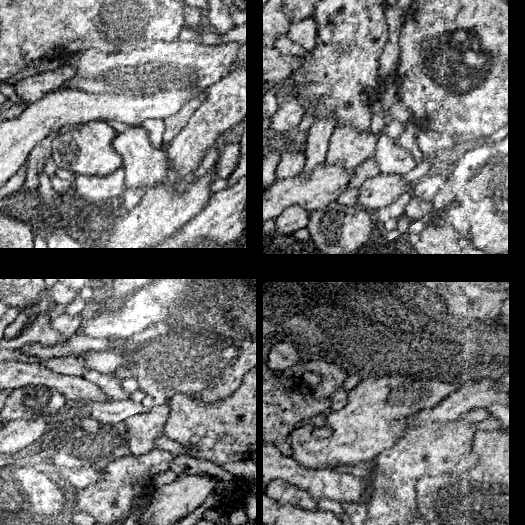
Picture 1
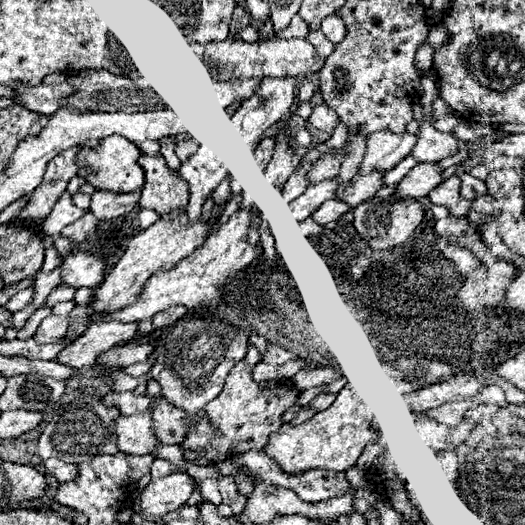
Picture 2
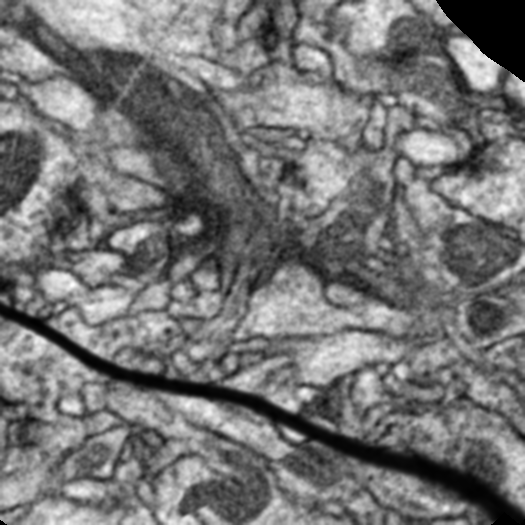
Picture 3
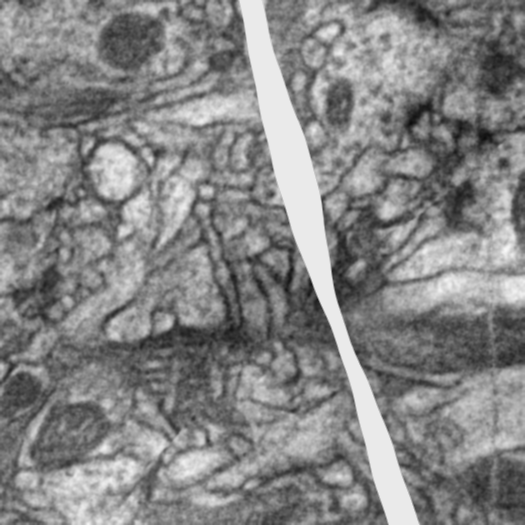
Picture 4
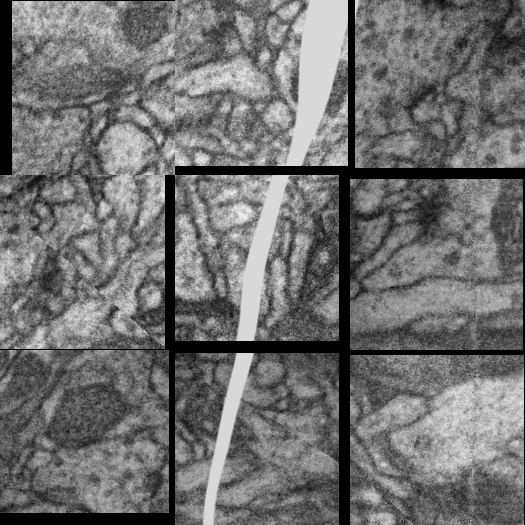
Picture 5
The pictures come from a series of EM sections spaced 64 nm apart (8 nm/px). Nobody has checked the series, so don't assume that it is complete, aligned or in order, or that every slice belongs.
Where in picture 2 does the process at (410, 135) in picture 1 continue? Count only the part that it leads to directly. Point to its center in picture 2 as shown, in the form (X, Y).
(462, 154)

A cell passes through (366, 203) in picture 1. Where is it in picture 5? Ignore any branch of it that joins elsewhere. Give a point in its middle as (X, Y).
(366, 199)

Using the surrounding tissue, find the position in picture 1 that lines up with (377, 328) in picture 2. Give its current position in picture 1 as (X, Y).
(358, 351)

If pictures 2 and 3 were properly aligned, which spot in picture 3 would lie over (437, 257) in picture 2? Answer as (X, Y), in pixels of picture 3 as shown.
(121, 188)

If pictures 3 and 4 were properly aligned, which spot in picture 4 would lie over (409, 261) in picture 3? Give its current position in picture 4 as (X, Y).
(121, 387)

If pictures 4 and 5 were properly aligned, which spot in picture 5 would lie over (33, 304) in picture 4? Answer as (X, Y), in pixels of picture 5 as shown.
(33, 296)

